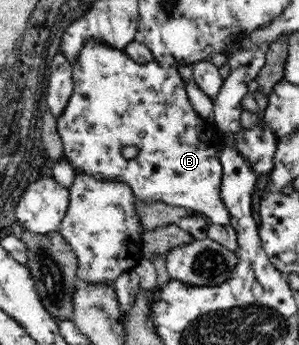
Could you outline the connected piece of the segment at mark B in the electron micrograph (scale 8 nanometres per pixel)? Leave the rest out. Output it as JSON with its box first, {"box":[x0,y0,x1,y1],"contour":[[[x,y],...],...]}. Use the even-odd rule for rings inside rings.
{"box":[57,41,230,225],"contour":[[[88,41],[88,43],[84,43],[84,47],[82,47],[72,71],[74,90],[67,107],[57,119],[57,131],[62,139],[63,158],[72,165],[76,172],[82,172],[94,178],[102,178],[102,180],[122,181],[132,190],[133,196],[144,203],[158,203],[158,201],[161,201],[168,205],[191,209],[218,225],[230,224],[230,212],[226,209],[220,195],[222,175],[224,175],[224,169],[220,162],[222,137],[218,134],[214,121],[204,120],[194,110],[186,92],[185,82],[176,67],[164,66],[156,61],[142,65],[130,59],[123,50],[114,49],[101,41]],[[124,146],[138,148],[136,159],[125,159],[121,152]]]}

